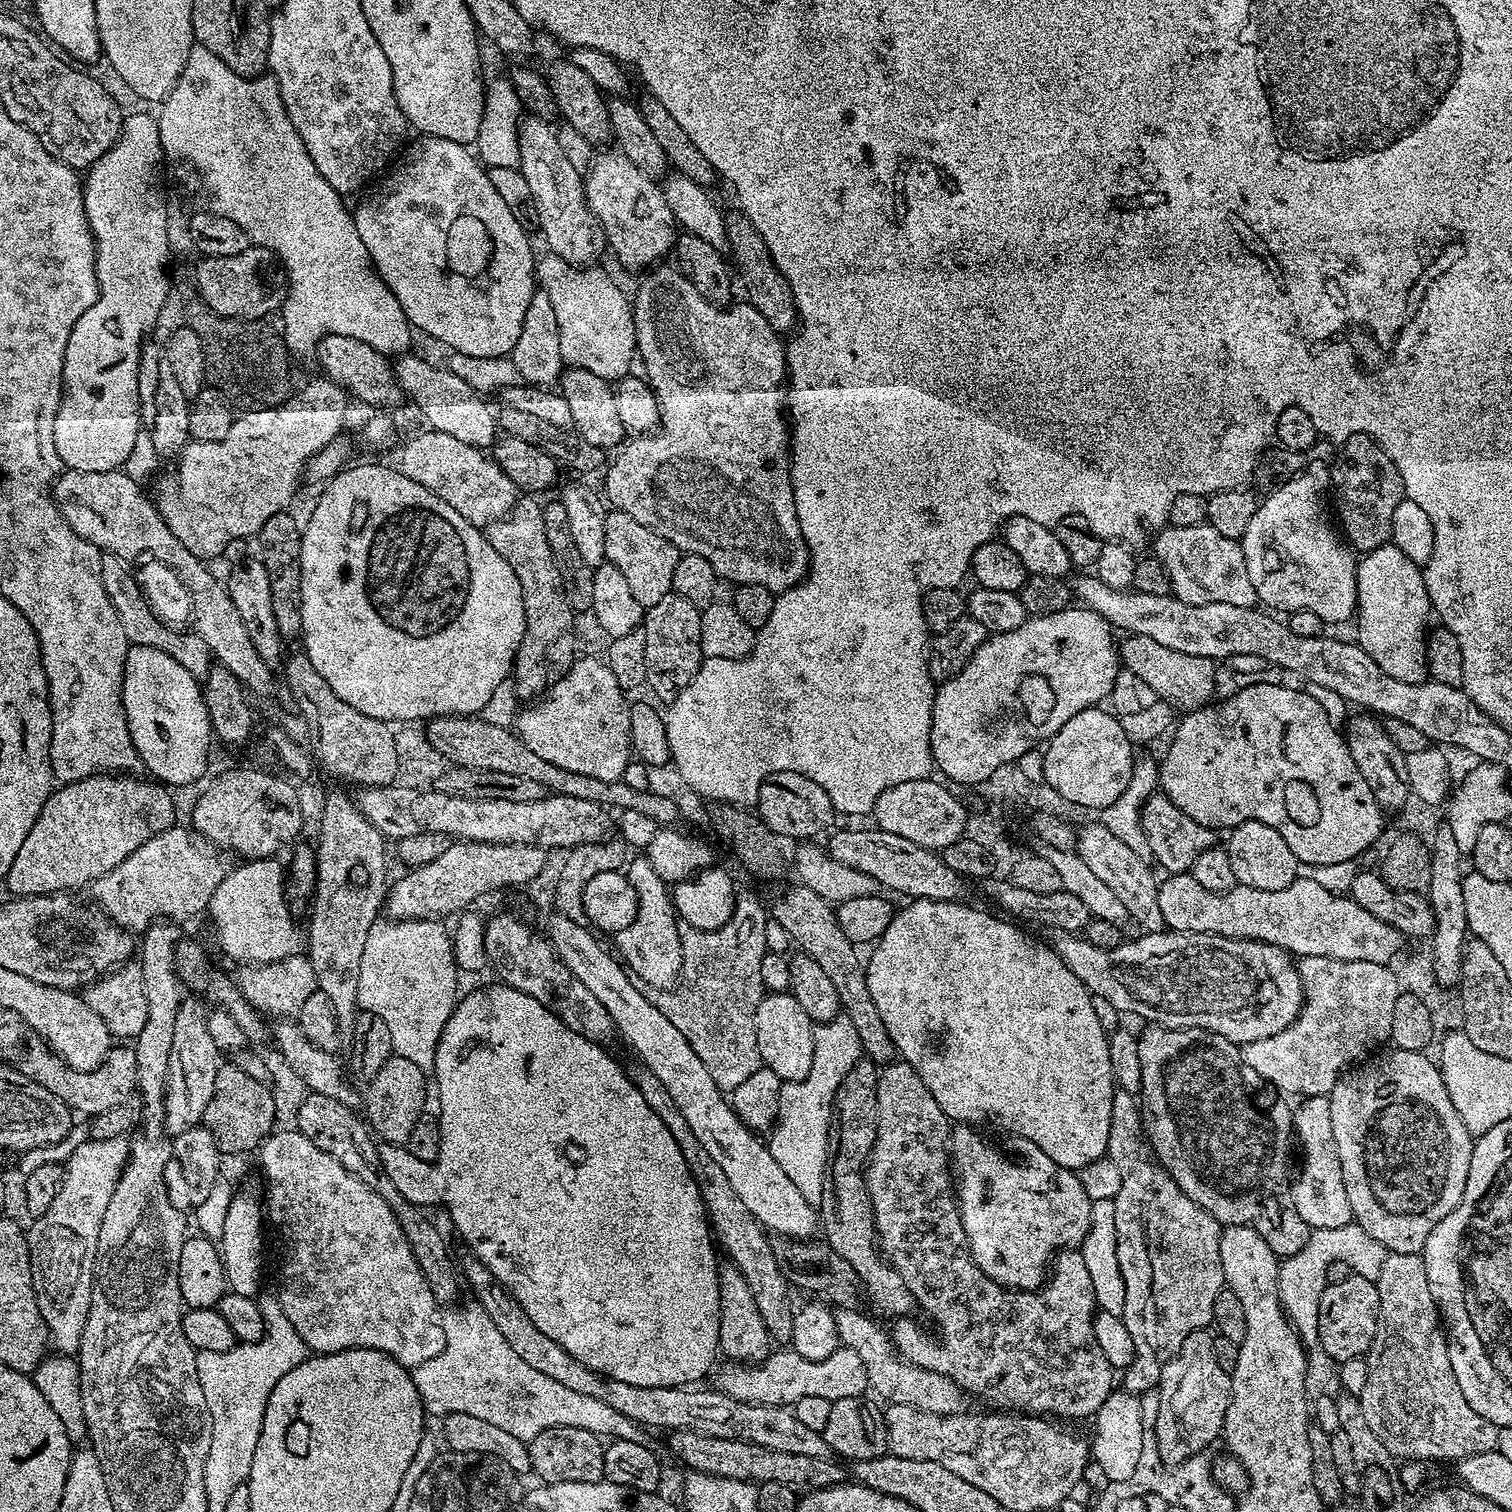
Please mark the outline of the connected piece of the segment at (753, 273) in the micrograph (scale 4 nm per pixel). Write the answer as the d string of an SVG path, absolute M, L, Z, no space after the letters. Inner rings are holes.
M733 210L732 213L729 211L725 215L724 225L728 235L731 263L734 265L735 271L736 268L740 271L740 276L744 279L744 288L748 291L747 303L755 306L758 314L762 314L762 318L766 318L766 322L770 322L774 331L781 334L791 333L798 324L796 299L792 296L790 282L772 261L771 250L766 246L766 242L762 242L762 234L758 234L758 230L754 230L754 222L750 222L750 218L739 210Z

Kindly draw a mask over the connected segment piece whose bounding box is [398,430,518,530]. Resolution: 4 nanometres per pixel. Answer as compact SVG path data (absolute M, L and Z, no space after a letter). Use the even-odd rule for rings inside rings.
M423 431L413 440L406 441L400 452L398 471L402 475L410 478L410 482L418 482L418 486L426 486L426 490L442 498L442 502L454 506L454 510L458 510L466 522L481 530L512 511L518 499L516 484L506 478L487 451L458 442L458 438L450 434Z

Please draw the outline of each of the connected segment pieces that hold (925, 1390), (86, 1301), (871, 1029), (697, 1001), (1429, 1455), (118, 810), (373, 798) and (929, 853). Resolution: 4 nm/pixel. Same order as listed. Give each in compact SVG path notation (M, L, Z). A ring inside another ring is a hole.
M836 1308L834 1315L841 1345L858 1354L862 1370L866 1370L868 1388L876 1391L884 1402L914 1406L919 1412L929 1412L939 1416L954 1416L965 1411L966 1396L959 1386L939 1370L907 1364L909 1361L896 1353L893 1341L888 1341L887 1334L864 1313L864 1310Z
M123 1136L109 1140L85 1140L85 1144L78 1145L69 1154L68 1164L63 1165L64 1181L62 1190L58 1190L58 1198L54 1198L46 1214L35 1217L33 1228L26 1232L38 1310L42 1310L42 1318L48 1327L51 1347L60 1354L79 1353L82 1334L86 1330L86 1318L92 1305L92 1286L96 1282L96 1265L100 1251L98 1234L102 1230L102 1218L106 1218L110 1198L114 1198L120 1175L124 1173L130 1159L130 1144L127 1144L129 1141Z
M797 883L796 888L788 888L776 901L773 902L772 908L770 904L770 916L773 921L782 924L782 929L786 930L791 943L799 949L801 953L810 958L814 958L814 962L818 962L818 966L822 966L822 970L826 970L830 982L834 982L834 990L838 990L838 998L843 1015L850 1018L850 1022L854 1022L854 1030L858 1030L858 1042L860 1043L861 1053L867 1059L873 1060L877 1066L893 1063L894 1057L897 1055L894 1046L894 1038L890 1038L890 1030L886 1030L886 1022L882 1022L882 1017L878 1015L878 1006L874 1006L874 998L870 998L870 986L868 985L868 974L866 971L865 961L860 960L857 945L850 942L850 938L846 938L846 934L842 934L842 926L838 926L838 918L833 905L829 904L818 894L814 894L814 890L810 890L805 884Z
M737 891L736 909L732 917L718 930L698 930L687 926L680 929L682 942L682 966L680 979L671 990L656 990L651 993L650 999L678 1030L682 1030L682 1038L694 1046L694 1054L702 1058L702 1066L710 1070L710 1078L725 1094L731 1094L750 1074L754 1074L762 1067L758 1038L754 1030L754 1014L760 1003L764 1001L764 956L768 952L766 942L766 928L770 921L769 913L756 901L752 892Z
M1389 1252L1382 1262L1382 1270L1376 1280L1378 1290L1378 1318L1374 1330L1374 1342L1368 1347L1366 1359L1368 1373L1366 1386L1359 1394L1362 1414L1366 1414L1366 1423L1370 1430L1378 1434L1382 1446L1401 1461L1452 1460L1459 1462L1474 1454L1495 1452L1498 1434L1496 1425L1482 1418L1478 1410L1466 1402L1454 1378L1454 1366L1450 1366L1448 1337L1442 1327L1440 1309L1430 1294L1426 1278L1426 1262L1421 1253L1398 1254Z
M101 774L98 776L91 776L90 778L82 778L78 782L74 782L73 784L60 784L51 794L46 798L46 802L42 806L42 810L38 814L38 818L34 822L34 826L30 826L30 834L26 834L26 842L22 842L22 847L18 849L18 854L14 854L14 862L10 866L10 870L8 871L8 879L6 881L6 887L9 888L11 895L13 897L19 898L22 896L50 896L53 894L64 894L69 890L76 890L72 888L84 888L87 889L89 886L93 884L98 878L102 878L106 874L110 874L110 870L114 870L114 866L118 866L121 862L126 862L126 858L130 858L130 854L134 854L134 850L138 850L138 846L142 846L142 842L150 842L150 838L154 838L158 834L162 834L167 830L167 828L173 827L177 823L176 820L176 804L172 801L172 796L167 787L165 785L157 782L155 779L147 778L148 780L135 780L137 777L132 774Z
M361 787L359 792L360 815L392 842L410 838L410 834L441 832L460 842L535 844L545 850L569 850L580 844L598 843L609 835L609 813L594 802L582 802L582 798L546 794L538 802L506 802L506 798L462 798L445 792L391 787L380 790Z
M869 826L857 832L833 831L826 841L831 856L846 866L854 866L862 870L862 874L870 874L889 893L901 892L904 898L922 900L959 900L963 901L965 877L960 876L933 849L923 848L907 838L898 838L898 834L890 834L882 829Z

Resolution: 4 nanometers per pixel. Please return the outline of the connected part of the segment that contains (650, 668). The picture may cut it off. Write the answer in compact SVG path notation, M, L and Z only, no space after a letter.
M675 594L654 602L645 611L642 627L646 634L646 688L657 696L657 701L675 700L677 694L690 686L694 674L698 674L705 659L700 649L700 613L697 605Z

